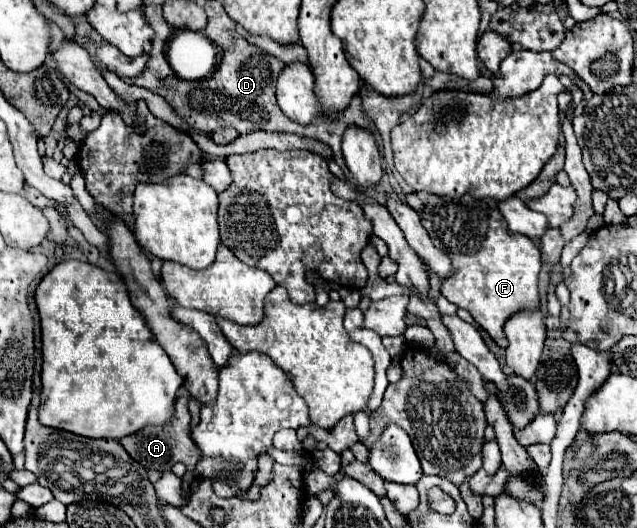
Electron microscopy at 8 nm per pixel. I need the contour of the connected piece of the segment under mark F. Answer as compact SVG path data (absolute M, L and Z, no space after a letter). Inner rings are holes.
M430 196L422 222L434 246L446 246L452 260L454 274L442 282L442 296L468 310L500 348L507 348L508 340L502 332L506 320L520 310L536 310L540 306L538 246L524 234L510 232L502 214L488 202L470 196L456 200Z

